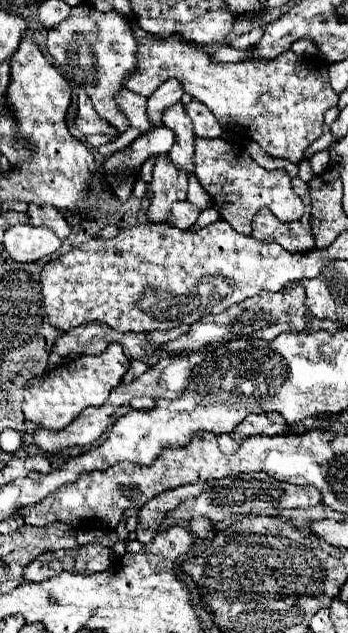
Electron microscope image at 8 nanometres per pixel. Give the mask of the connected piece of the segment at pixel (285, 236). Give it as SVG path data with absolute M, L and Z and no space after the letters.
M306 204L300 220L280 222L268 208L260 210L252 222L252 236L266 242L276 242L288 252L302 252L314 248L314 236L310 232L310 208Z

